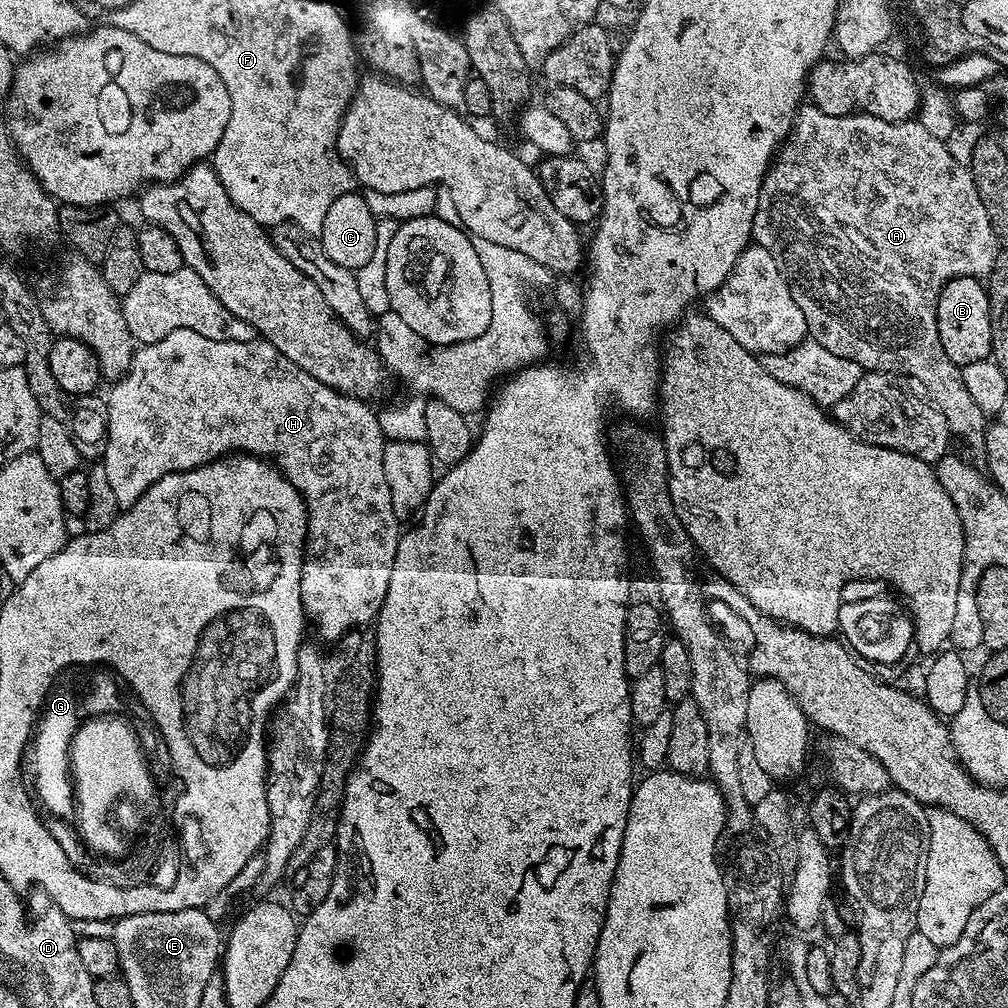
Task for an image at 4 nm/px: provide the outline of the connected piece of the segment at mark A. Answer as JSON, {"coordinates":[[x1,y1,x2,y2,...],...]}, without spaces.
{"coordinates":[[808,102,801,107,796,113,796,123,793,124,788,139,779,145,778,151,768,169,767,175,764,176,764,186,760,191,758,200,758,210,754,214,754,226,752,227,752,238,755,243,762,245,766,250,770,250,770,254,778,262,778,266,782,270,782,274,786,278,786,282,790,286,790,294,794,294,794,302,798,302,798,310,802,310,802,314,806,318,806,326,808,327,808,336,813,340,817,340,822,346,826,346,826,350,830,350,830,354,838,354,838,358,850,358,850,362,858,362,858,366,870,372,895,372,898,376,903,376,909,381,915,382,926,393,927,399,936,405,936,408,948,423,948,431,953,437,956,436,960,440,964,440,964,444,970,451,976,454,983,453,984,450,984,432,988,428,990,420,986,413,978,406,978,402,974,402,974,398,970,398,970,393,966,391,966,382,962,382,962,374,960,368,954,362,950,362,950,358,946,358,946,350,942,350,942,342,938,338,938,318,936,317,936,307,938,306,938,297,940,291,946,286,946,282,950,282,954,278,962,278,963,276,975,276,977,278,987,277,991,272,996,254,998,251,998,237,992,231,990,226,990,214,986,214,986,206,982,206,982,198,978,198,978,190,974,186,974,178,971,171,967,167,959,165,958,162,950,156,950,150,947,149,945,141,939,140,933,134,930,134,926,127,920,124,919,119,899,120,898,122,886,122,882,118,874,118,873,116,862,116,853,114,851,116,827,116,822,114,822,110,815,104]]}

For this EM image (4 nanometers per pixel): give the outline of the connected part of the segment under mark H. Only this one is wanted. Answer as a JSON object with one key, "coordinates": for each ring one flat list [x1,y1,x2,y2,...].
{"coordinates":[[174,330,174,334,166,334,153,344,137,347,136,357,132,360,130,370,120,380,111,385,106,395,108,406,108,441,102,457,102,467,106,470,106,478,114,490,114,498,118,498,118,506,127,510,158,478,175,472,185,472,218,460,222,456,247,454,261,458,270,458,271,463,289,482,300,491,304,505,308,511,308,537,304,543,304,565,302,566,302,606,309,625,316,627,316,632,324,640,343,641,343,636,351,628,359,624,371,625,382,610,386,589,390,587,390,570,394,570,394,554,398,554,398,542,402,535,401,517,394,514,394,506,390,502,390,486,386,486,386,470,382,470,382,454,386,443,382,430,379,429,377,413,371,403,355,400,336,389,320,384,306,370,302,370,290,358,283,356,273,344,263,338,250,342,214,342,214,338,202,338,202,334,194,334,194,330]]}

